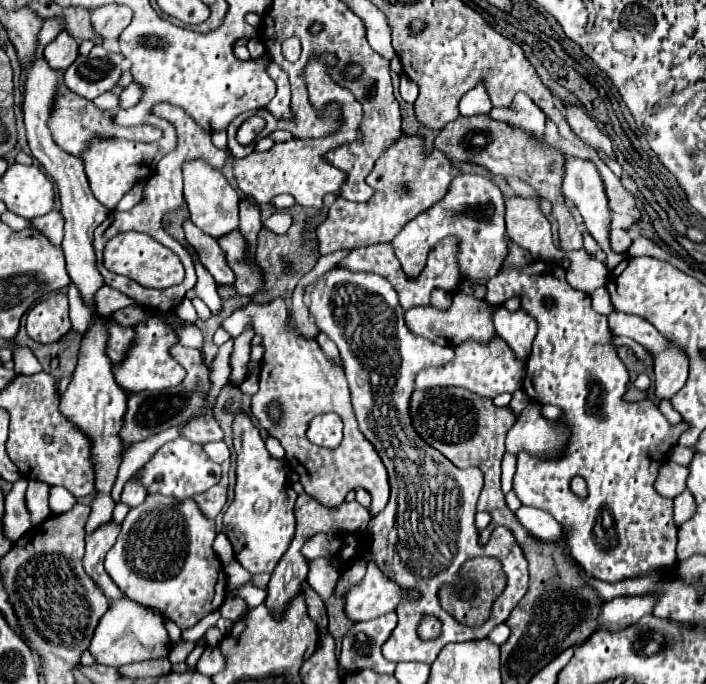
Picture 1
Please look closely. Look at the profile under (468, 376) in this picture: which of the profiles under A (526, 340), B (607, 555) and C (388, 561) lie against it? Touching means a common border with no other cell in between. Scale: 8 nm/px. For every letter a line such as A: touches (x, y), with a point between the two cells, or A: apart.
A: touches (510, 347)
B: touches (525, 375)
C: touches (433, 365)

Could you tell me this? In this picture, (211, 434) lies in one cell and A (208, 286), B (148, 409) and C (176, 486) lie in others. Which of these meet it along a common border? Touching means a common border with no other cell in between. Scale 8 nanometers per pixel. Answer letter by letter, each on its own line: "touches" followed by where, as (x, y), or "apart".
A: apart
B: touches (194, 418)
C: touches (191, 440)

